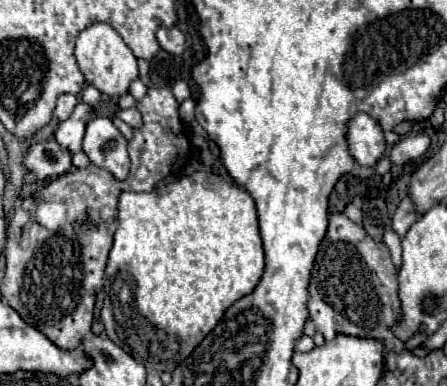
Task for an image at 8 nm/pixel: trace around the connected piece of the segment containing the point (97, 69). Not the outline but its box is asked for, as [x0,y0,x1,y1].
[75,23,137,97]

